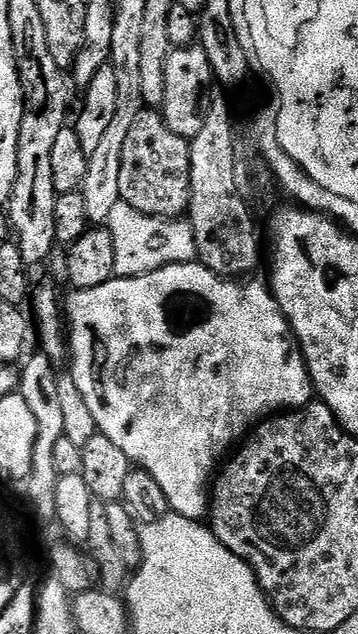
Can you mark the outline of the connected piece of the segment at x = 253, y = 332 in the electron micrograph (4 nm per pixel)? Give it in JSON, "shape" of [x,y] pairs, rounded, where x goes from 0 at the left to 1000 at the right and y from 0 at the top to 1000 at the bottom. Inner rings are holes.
{"shape":[[[556,413],[469,416],[394,435],[316,438],[285,451],[204,459],[204,467],[193,473],[187,468],[184,473],[184,505],[196,513],[196,590],[218,615],[229,615],[229,628],[240,628],[251,653],[263,653],[277,686],[307,691],[318,703],[332,703],[341,716],[352,716],[352,722],[366,726],[383,740],[399,740],[425,749],[469,787],[472,803],[508,817],[567,822],[584,812],[587,765],[620,727],[651,711],[654,702],[679,696],[718,669],[751,653],[791,653],[807,647],[852,644],[877,631],[872,599],[860,593],[860,579],[849,560],[838,557],[827,528],[816,524],[804,503],[788,495],[757,453],[740,443],[735,448],[715,440],[673,446],[682,450],[668,454],[656,440],[598,432]]]}

